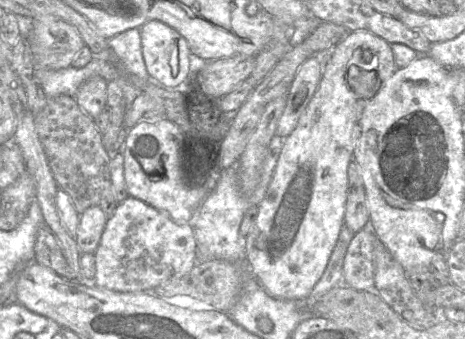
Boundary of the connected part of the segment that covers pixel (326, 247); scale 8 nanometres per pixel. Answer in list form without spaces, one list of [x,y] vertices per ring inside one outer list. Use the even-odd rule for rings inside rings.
[[[366,31],[349,32],[326,54],[318,89],[301,115],[295,130],[284,139],[272,180],[264,199],[258,205],[258,214],[252,229],[245,238],[246,263],[252,274],[273,297],[292,300],[305,300],[309,297],[326,269],[344,225],[348,166],[353,160],[355,142],[359,137],[357,125],[363,111],[358,102],[369,101],[357,95],[349,86],[347,72],[349,77],[356,77],[361,71],[374,71],[377,78],[385,83],[397,69],[391,45]],[[357,49],[370,51],[376,57],[371,59],[374,62],[361,62],[361,66],[349,68],[349,61]]]

